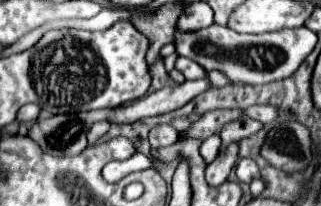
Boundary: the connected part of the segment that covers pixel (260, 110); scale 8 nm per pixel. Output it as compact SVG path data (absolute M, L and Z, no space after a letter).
M252 105L248 109L244 109L246 117L250 119L256 119L260 123L272 123L276 119L276 109L274 107L268 107L268 105Z

